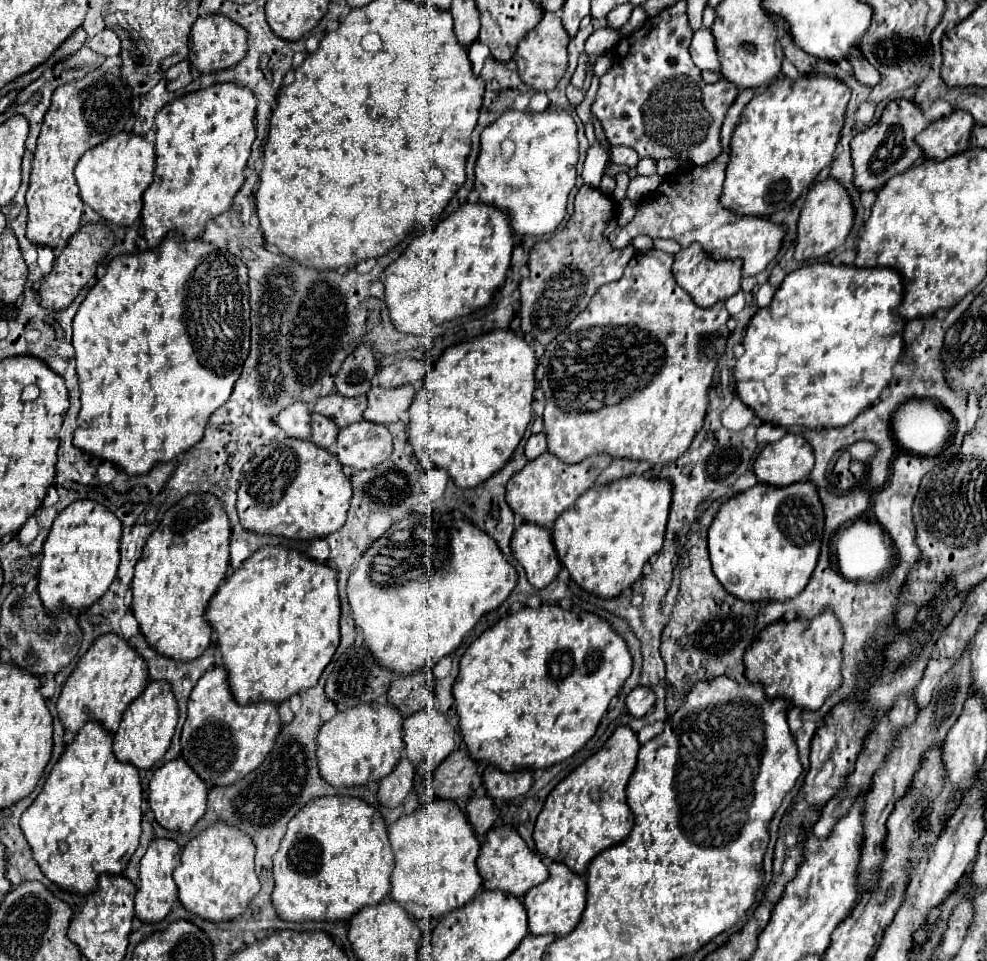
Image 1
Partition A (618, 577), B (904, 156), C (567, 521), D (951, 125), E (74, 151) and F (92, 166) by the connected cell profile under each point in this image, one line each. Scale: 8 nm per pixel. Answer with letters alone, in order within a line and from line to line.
A C
B
D
E
F

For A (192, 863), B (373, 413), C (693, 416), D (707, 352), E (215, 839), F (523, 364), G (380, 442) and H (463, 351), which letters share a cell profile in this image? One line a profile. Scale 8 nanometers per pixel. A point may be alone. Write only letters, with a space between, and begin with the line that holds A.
A E
B
C D
F H
G

